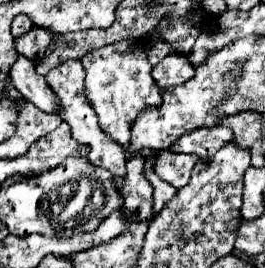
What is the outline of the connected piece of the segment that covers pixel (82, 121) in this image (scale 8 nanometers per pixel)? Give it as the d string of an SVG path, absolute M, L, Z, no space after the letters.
M64 61L58 67L54 67L50 73L44 75L44 79L50 83L50 89L54 91L56 99L58 99L58 107L60 107L60 117L72 127L72 137L78 143L84 143L90 147L88 159L90 163L108 169L114 177L116 177L116 187L122 187L122 177L126 175L126 157L122 153L122 147L118 147L118 143L114 143L114 139L110 139L110 135L106 135L98 123L98 117L94 113L94 109L90 107L90 101L86 99L84 93L84 67L80 61Z

